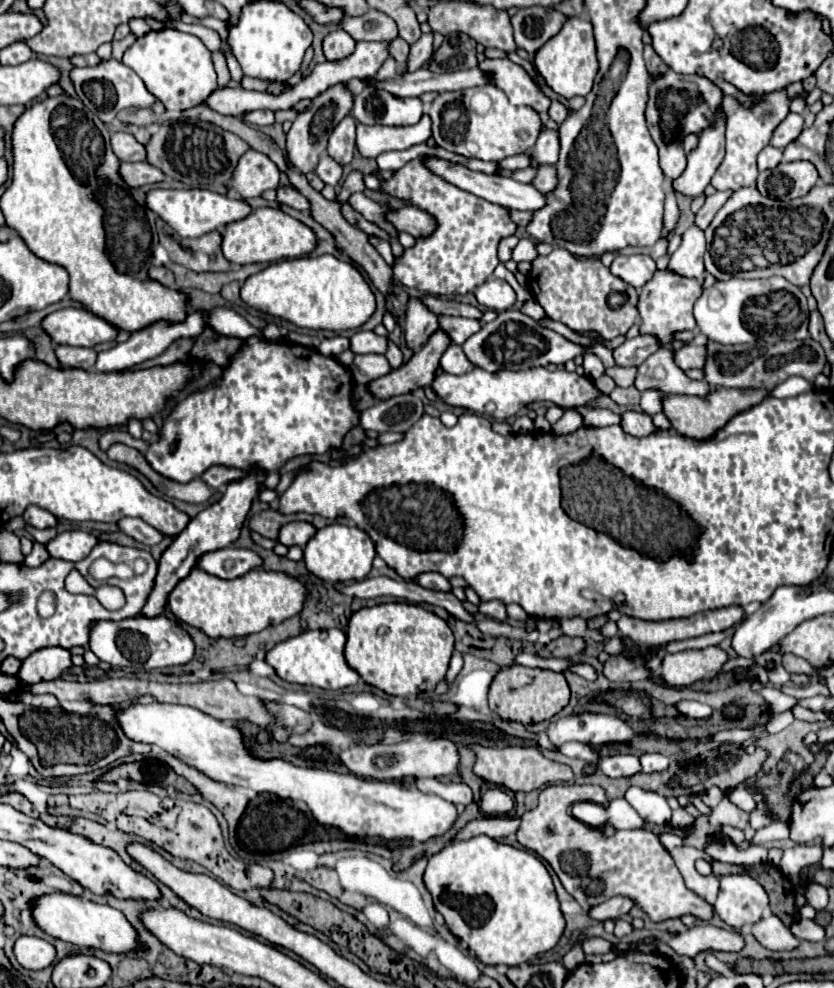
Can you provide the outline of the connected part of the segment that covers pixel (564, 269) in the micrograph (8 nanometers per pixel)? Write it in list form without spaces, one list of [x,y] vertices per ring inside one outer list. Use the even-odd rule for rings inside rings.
[[[554,248],[548,256],[536,256],[530,264],[528,288],[550,320],[558,320],[574,332],[592,330],[602,338],[612,340],[624,336],[638,318],[638,292],[624,280],[616,278],[600,258],[576,258],[564,248]]]

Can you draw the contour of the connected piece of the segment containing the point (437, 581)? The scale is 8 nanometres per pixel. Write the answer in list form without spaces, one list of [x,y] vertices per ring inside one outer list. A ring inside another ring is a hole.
[[[424,572],[420,576],[416,576],[416,580],[420,586],[430,588],[430,590],[440,590],[440,592],[450,592],[450,582],[448,578],[440,576],[438,572]]]

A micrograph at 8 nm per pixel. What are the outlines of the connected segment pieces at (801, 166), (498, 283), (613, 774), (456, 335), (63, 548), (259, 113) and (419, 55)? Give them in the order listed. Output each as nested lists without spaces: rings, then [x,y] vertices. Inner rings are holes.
[[[782,162],[782,164],[778,164],[778,170],[792,182],[792,186],[786,194],[786,198],[790,198],[790,200],[806,196],[810,192],[810,188],[818,184],[818,172],[808,162]]]
[[[488,278],[484,284],[480,284],[474,290],[474,296],[478,300],[478,304],[502,312],[508,310],[516,304],[516,294],[512,290],[512,286],[506,280],[498,280],[498,278]]]
[[[616,754],[600,758],[598,766],[610,778],[630,778],[640,772],[640,762],[632,754]]]
[[[438,316],[440,320],[440,330],[444,330],[454,344],[464,344],[468,336],[480,330],[478,320],[468,320],[468,318],[456,318],[456,316]]]
[[[68,530],[68,532],[58,534],[54,540],[50,540],[46,544],[46,550],[50,552],[52,558],[78,562],[78,560],[84,560],[98,542],[100,542],[100,538],[90,532]]]
[[[256,110],[256,112],[244,112],[242,120],[254,126],[268,126],[274,124],[274,112],[272,110]]]
[[[422,34],[422,38],[410,46],[410,54],[406,60],[406,72],[414,72],[422,68],[422,64],[432,54],[432,34]]]

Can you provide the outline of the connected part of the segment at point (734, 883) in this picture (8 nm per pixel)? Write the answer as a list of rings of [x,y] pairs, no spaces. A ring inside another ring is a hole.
[[[730,874],[720,878],[720,892],[714,904],[716,914],[730,928],[744,928],[756,924],[768,906],[768,894],[748,874]]]

